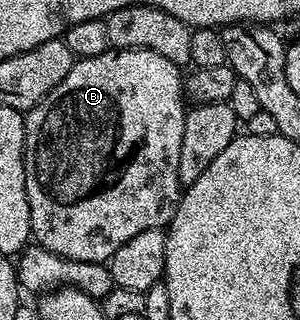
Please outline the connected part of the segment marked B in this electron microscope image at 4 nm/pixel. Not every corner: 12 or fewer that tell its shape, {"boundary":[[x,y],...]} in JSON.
{"boundary":[[110,49],[25,115],[32,238],[108,264],[183,194],[182,68]]}

